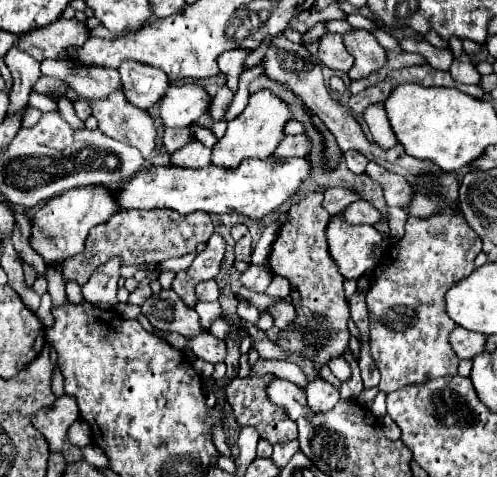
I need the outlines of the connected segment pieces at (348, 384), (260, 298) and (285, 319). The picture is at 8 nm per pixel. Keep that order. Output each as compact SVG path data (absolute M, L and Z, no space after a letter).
M347 348L343 357L351 366L352 374L348 381L342 382L340 398L342 399L355 399L364 389L363 382L360 376L360 369L358 362L354 359L350 348Z
M241 288L241 292L239 292L239 296L237 296L237 298L239 298L239 300L241 300L241 298L247 298L255 308L259 308L259 312L267 312L267 308L269 308L273 302L281 300L281 298L271 298L271 296L267 296L267 294L249 292L247 288Z
M279 302L279 304L275 304L275 308L271 308L271 316L273 316L275 326L283 330L295 320L295 308L287 302Z

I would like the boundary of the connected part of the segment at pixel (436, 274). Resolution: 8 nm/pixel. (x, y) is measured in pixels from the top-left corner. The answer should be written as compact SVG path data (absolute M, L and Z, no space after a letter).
M449 208L427 220L409 218L405 222L405 236L391 248L373 270L371 288L367 292L369 308L369 346L371 356L381 372L379 390L393 392L407 384L423 384L427 378L455 376L459 358L449 346L449 332L455 328L453 320L445 314L445 292L463 276L475 270L475 256L481 252L481 240L473 228L463 220L459 210Z

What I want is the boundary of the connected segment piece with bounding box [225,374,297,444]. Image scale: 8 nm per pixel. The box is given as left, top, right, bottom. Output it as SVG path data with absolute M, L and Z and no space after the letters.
M267 374L263 378L233 378L225 386L227 402L231 404L235 420L237 420L239 426L253 426L253 428L257 428L261 438L269 440L271 444L295 440L297 438L295 422L287 416L287 412L283 412L283 408L279 408L279 406L271 404L271 400L267 400L265 388L267 388L267 384L271 384L271 380L273 380L273 374Z

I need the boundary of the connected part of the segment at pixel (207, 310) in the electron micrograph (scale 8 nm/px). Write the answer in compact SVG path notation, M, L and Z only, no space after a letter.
M199 302L199 304L195 306L195 312L199 314L199 320L201 320L201 324L205 326L205 330L207 330L217 318L223 316L219 302Z

